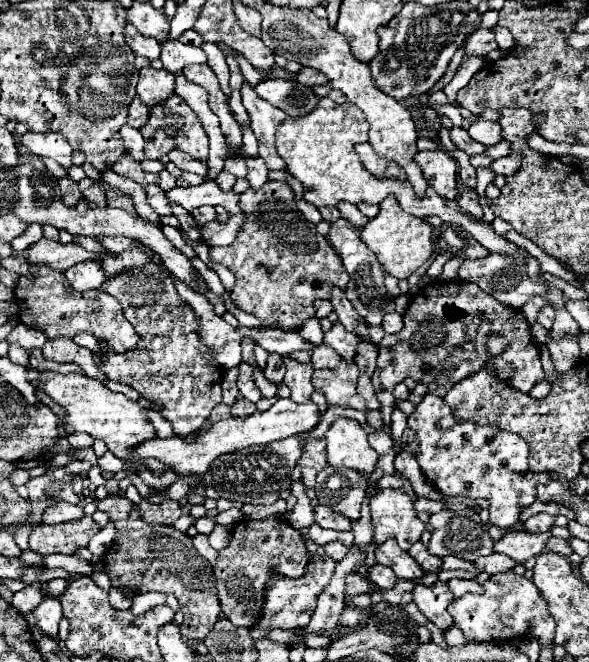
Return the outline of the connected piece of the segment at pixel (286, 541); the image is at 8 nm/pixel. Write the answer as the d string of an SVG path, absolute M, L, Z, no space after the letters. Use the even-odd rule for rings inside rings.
M268 517L259 521L242 519L232 529L232 541L218 551L214 565L216 591L222 605L222 613L234 623L250 627L250 615L258 615L258 607L264 599L264 585L268 577L280 573L284 577L302 577L308 567L308 549L300 531L288 525L284 517Z

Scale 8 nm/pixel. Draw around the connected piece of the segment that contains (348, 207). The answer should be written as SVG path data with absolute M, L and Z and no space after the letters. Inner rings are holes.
M340 203L340 205L336 205L336 207L340 209L342 217L344 217L344 219L348 219L354 227L364 227L364 225L368 223L368 217L366 217L366 215L362 215L362 213L358 211L358 207L356 207L356 205L352 205L352 203Z

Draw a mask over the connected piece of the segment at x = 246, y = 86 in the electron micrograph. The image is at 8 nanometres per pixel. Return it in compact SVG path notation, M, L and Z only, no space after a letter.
M248 81L242 83L242 103L250 115L250 121L252 121L250 127L258 139L258 155L264 159L264 163L270 171L286 169L284 159L276 153L274 133L276 133L276 127L280 125L280 121L284 121L288 115L284 111L272 107L270 103L266 103L262 97L258 97L254 87Z

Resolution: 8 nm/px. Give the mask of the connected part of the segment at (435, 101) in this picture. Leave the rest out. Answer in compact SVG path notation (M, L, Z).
M444 91L428 93L428 105L430 105L436 113L450 117L450 121L452 121L454 125L458 125L458 127L462 125L462 115L460 115L460 111L448 101L448 97L446 97Z

